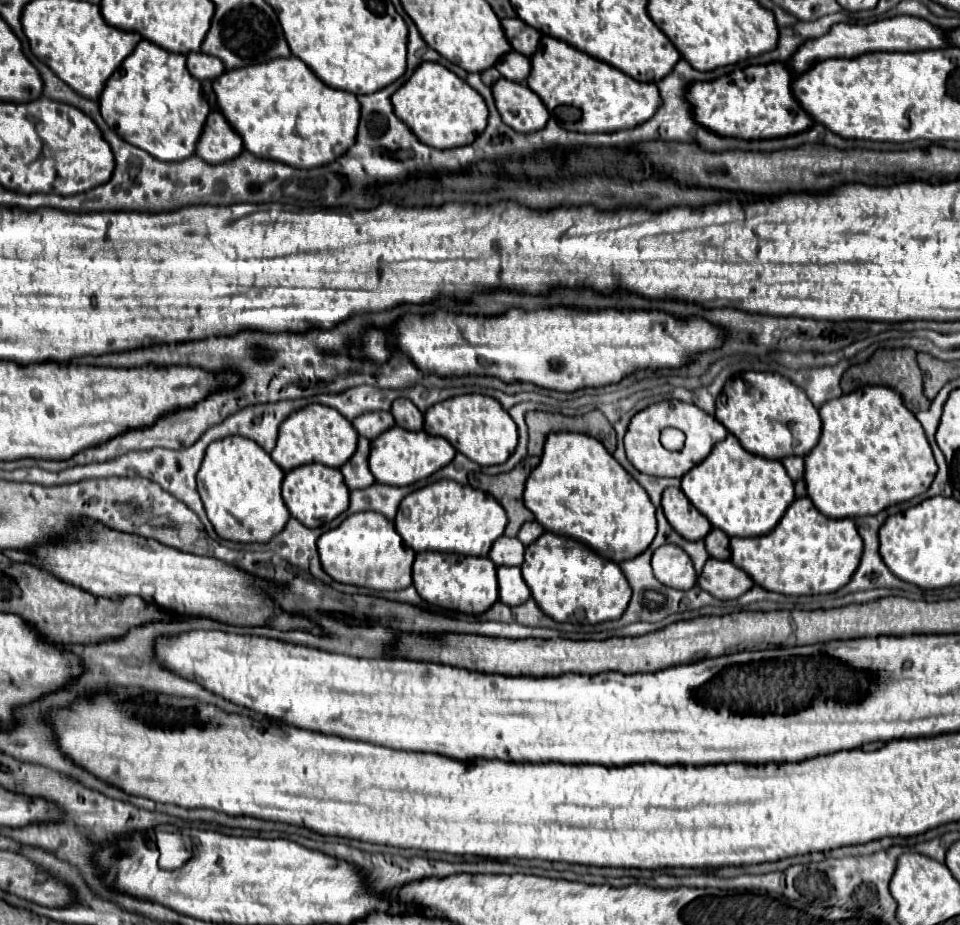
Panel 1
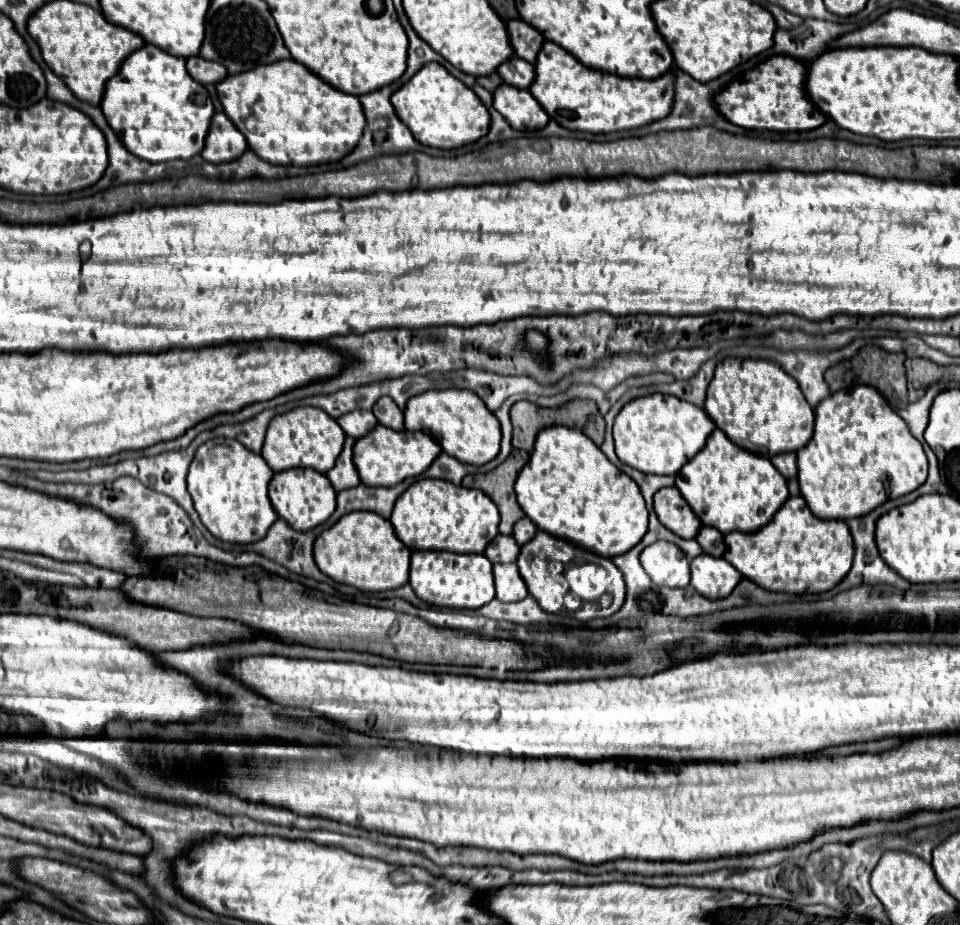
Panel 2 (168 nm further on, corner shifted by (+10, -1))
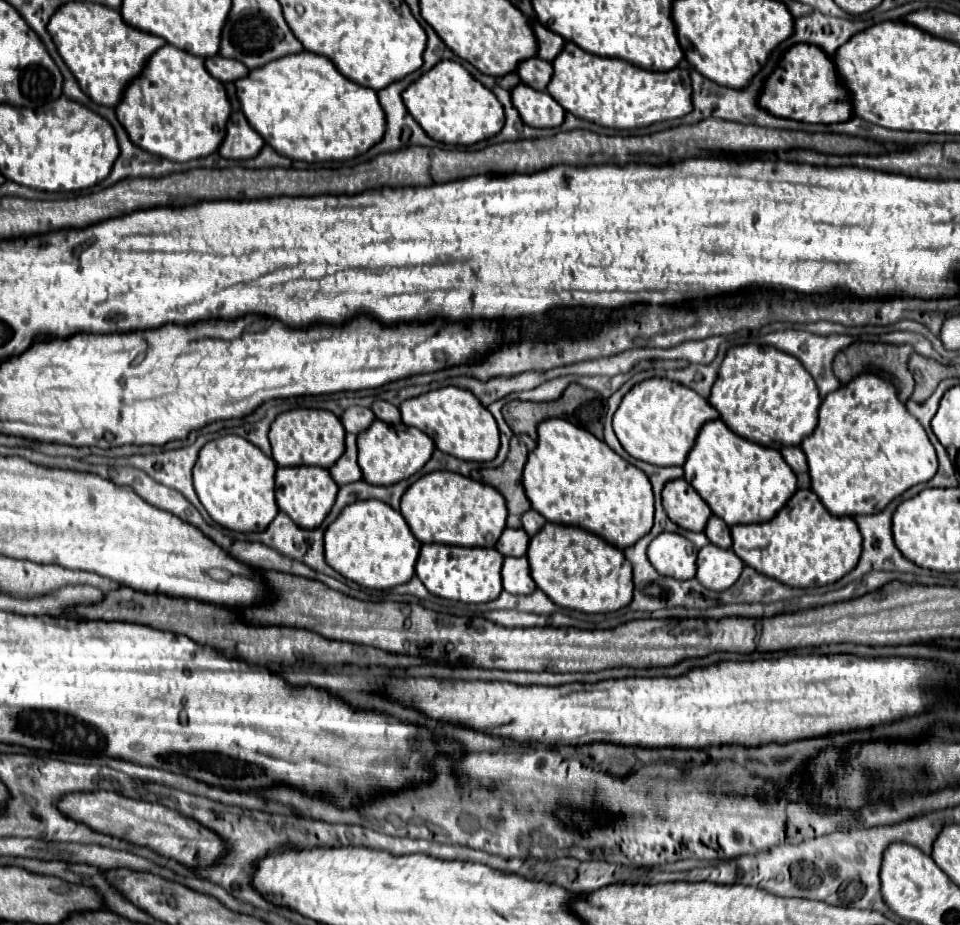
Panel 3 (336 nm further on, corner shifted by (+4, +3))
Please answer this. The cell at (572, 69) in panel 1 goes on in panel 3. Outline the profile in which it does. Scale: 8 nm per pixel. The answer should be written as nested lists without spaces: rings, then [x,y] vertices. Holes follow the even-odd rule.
[[[566,43],[562,53],[552,61],[554,75],[548,83],[548,93],[574,117],[612,127],[632,129],[656,121],[681,118],[692,111],[690,73],[676,67],[672,71],[648,71],[620,59],[596,57],[582,51],[574,43]]]

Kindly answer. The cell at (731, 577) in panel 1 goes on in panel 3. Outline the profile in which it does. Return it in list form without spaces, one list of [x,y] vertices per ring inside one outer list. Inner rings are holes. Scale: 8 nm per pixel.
[[[716,545],[702,547],[696,565],[698,565],[696,579],[702,585],[706,585],[706,589],[712,591],[730,589],[744,569],[744,563],[736,557],[734,551],[720,549]]]

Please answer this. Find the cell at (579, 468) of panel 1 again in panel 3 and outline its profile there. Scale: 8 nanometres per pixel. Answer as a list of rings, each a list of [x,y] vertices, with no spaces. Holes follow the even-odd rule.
[[[546,419],[538,425],[538,447],[528,455],[524,467],[524,489],[532,507],[548,521],[582,527],[618,549],[634,545],[654,523],[654,495],[648,477],[616,455],[604,441],[564,419]]]

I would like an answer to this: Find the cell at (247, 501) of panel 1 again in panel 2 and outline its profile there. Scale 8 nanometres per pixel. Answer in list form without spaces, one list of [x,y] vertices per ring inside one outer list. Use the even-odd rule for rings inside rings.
[[[210,439],[198,447],[188,471],[188,493],[206,529],[230,543],[254,543],[264,537],[278,519],[268,499],[268,483],[274,471],[258,455],[236,439]]]

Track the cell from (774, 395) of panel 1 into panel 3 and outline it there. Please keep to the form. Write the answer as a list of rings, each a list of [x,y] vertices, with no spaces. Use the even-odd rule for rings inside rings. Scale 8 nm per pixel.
[[[748,343],[748,345],[740,345],[740,347],[732,347],[720,367],[720,375],[718,381],[714,383],[714,389],[708,397],[708,403],[720,413],[722,421],[740,437],[754,441],[758,445],[764,447],[786,447],[786,445],[800,445],[802,439],[806,439],[818,423],[818,407],[820,407],[820,395],[816,389],[816,383],[812,379],[812,375],[802,367],[802,363],[792,357],[786,355],[774,347],[766,347],[766,345],[756,345],[756,343]]]

